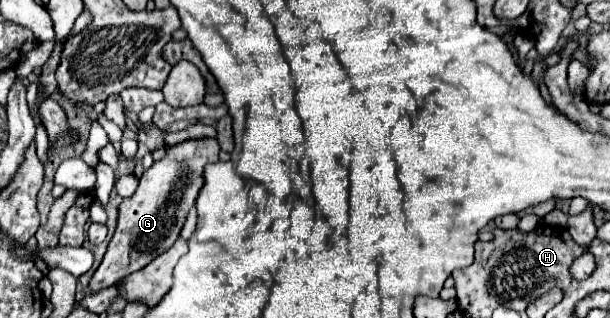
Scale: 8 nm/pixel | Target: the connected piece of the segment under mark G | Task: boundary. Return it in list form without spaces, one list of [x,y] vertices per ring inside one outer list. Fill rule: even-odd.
[[[215,139],[183,141],[179,145],[167,147],[165,157],[155,161],[139,179],[139,187],[133,197],[119,205],[119,219],[113,239],[109,241],[107,253],[97,267],[89,289],[93,293],[117,285],[121,279],[137,269],[149,265],[155,257],[165,253],[179,237],[189,209],[195,205],[199,191],[205,185],[203,167],[207,163],[219,161],[219,143]]]

